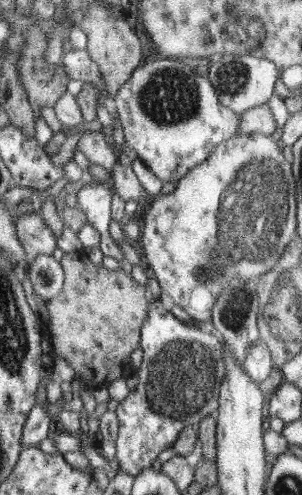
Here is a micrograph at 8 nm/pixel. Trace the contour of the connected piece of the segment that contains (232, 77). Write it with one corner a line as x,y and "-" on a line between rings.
225,54
219,62
211,64
208,76
210,76
210,81
214,85
221,104
242,116
246,111
266,105
270,101
275,94
274,86
279,78
279,71
274,62
264,57

